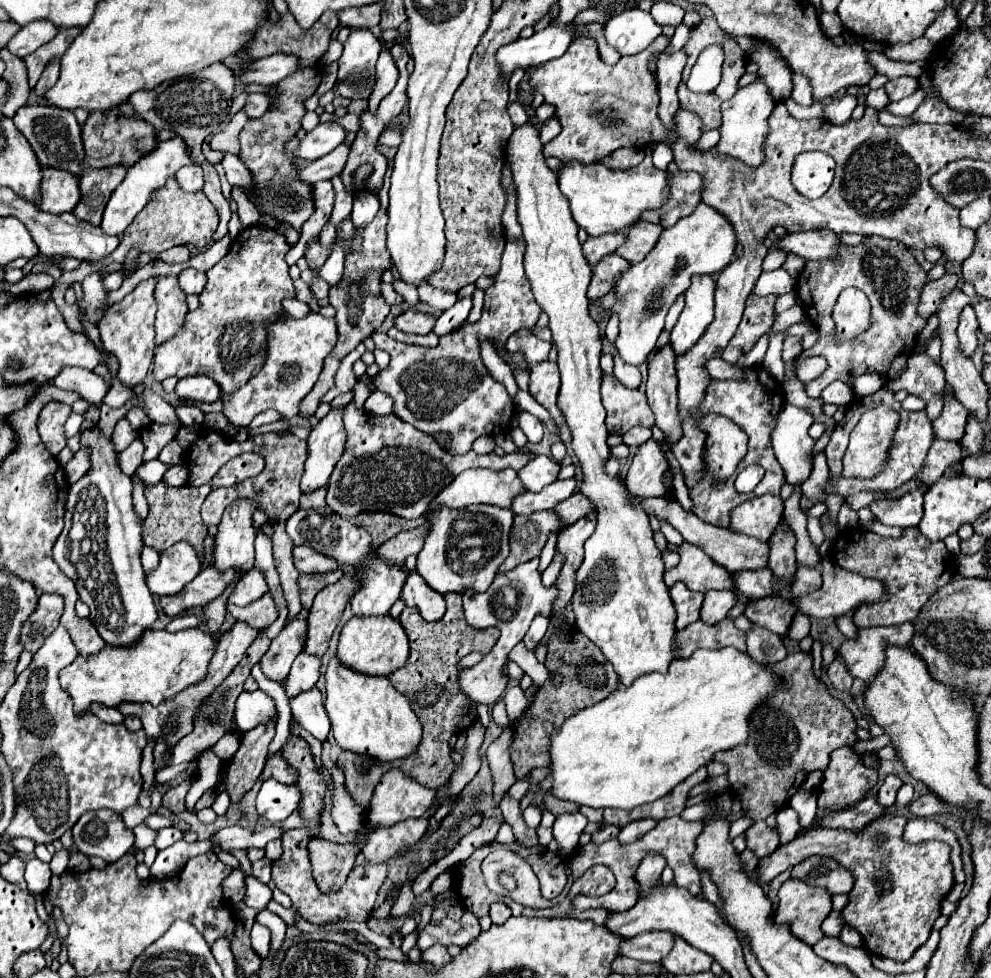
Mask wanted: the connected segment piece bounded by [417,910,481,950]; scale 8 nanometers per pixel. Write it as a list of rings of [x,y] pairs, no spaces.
[[[466,910],[463,918],[457,922],[451,918],[443,918],[441,922],[429,922],[425,928],[421,928],[417,946],[421,950],[427,950],[435,942],[441,942],[443,946],[457,944],[465,948],[471,940],[479,936],[479,932],[481,932],[479,918],[473,912]]]

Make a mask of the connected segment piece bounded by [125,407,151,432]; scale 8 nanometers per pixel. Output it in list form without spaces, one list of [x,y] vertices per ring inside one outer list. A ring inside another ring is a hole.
[[[135,407],[129,410],[125,417],[132,425],[132,427],[139,432],[141,428],[145,428],[147,424],[150,424],[150,420],[140,407]]]

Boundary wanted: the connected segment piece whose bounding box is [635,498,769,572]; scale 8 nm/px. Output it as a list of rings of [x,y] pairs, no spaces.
[[[635,498],[635,502],[647,512],[647,514],[657,514],[659,520],[669,520],[683,536],[685,542],[689,544],[695,544],[699,546],[701,550],[705,550],[705,554],[709,554],[719,566],[727,568],[729,572],[737,572],[737,570],[755,570],[755,568],[765,568],[767,566],[767,560],[769,560],[769,544],[767,542],[759,542],[751,536],[743,536],[743,534],[737,534],[737,532],[731,532],[731,530],[725,530],[725,528],[719,528],[719,526],[711,526],[699,518],[695,518],[691,512],[683,510],[679,502],[671,502],[667,498],[647,498],[647,500],[641,500],[641,498]]]

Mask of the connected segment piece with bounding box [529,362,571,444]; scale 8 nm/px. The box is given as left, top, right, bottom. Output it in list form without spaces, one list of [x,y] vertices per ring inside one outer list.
[[[543,362],[543,364],[535,364],[531,368],[531,378],[529,378],[529,394],[547,408],[547,412],[551,414],[551,420],[557,424],[559,430],[559,438],[563,440],[563,444],[571,442],[571,434],[569,428],[563,420],[561,410],[557,408],[557,390],[559,390],[559,372],[557,372],[557,364],[553,362]]]

